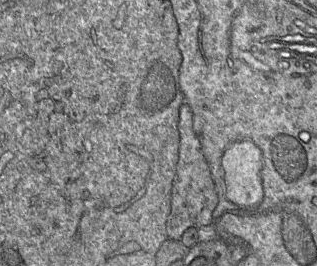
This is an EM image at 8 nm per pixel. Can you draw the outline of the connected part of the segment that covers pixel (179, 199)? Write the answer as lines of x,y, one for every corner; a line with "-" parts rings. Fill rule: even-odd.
185,101
179,109
179,158
176,167
176,176
171,191
171,210
166,222
168,239
181,240
184,231
190,227
200,228
213,223
213,211
218,204
215,183
209,165
204,157
201,143
193,130
193,111

